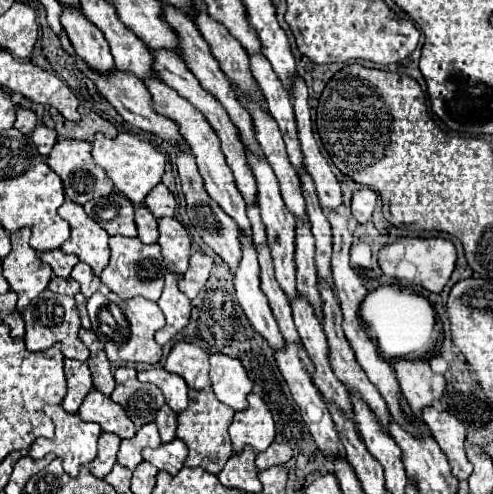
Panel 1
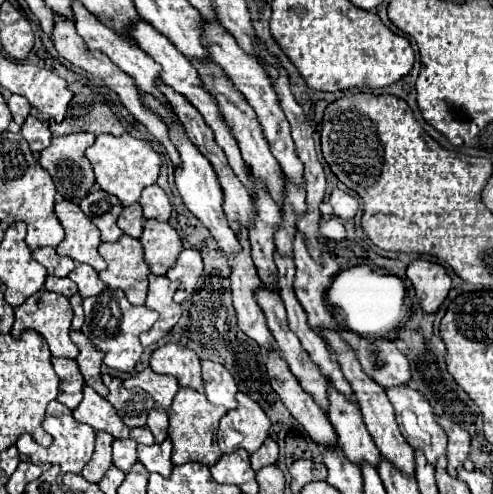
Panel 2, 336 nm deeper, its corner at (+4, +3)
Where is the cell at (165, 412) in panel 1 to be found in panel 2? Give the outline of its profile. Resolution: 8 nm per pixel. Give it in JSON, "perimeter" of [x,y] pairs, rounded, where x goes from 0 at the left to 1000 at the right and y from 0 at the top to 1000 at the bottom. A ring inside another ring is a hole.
{"perimeter":[[[312,826],[300,838],[300,858],[296,862],[312,879],[312,891],[316,895],[333,895],[337,891],[337,879],[341,879],[341,838],[337,838],[337,830]]]}

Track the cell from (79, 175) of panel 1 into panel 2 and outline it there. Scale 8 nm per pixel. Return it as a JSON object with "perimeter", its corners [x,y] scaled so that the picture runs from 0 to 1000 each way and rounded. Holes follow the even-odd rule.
{"perimeter":[[[138,271],[138,275],[118,275],[105,283],[105,291],[81,312],[81,332],[89,344],[97,344],[97,352],[105,356],[114,385],[122,397],[130,397],[134,405],[158,409],[170,397],[178,397],[183,381],[195,372],[191,360],[191,344],[174,320],[174,300],[187,296],[195,283],[191,271]]]}

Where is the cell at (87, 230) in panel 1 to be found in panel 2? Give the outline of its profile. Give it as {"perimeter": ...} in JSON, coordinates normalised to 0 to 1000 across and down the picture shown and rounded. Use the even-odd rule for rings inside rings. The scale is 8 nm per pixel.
{"perimeter":[[[126,405],[114,413],[114,437],[134,470],[134,482],[118,494],[114,510],[154,530],[183,534],[195,551],[207,551],[215,543],[215,530],[199,514],[203,466],[183,449],[162,417],[142,405]]]}

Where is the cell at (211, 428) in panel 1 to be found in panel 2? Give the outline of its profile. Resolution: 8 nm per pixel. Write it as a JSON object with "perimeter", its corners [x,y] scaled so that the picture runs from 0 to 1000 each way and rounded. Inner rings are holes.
{"perimeter":[[[365,785],[349,822],[341,826],[341,842],[345,842],[341,883],[353,899],[349,935],[357,943],[377,939],[377,935],[410,935],[418,943],[434,943],[450,923],[442,895],[438,895],[438,874],[442,874],[442,850],[454,838],[458,838],[458,826],[426,818],[418,810],[418,798],[389,789],[389,785]]]}

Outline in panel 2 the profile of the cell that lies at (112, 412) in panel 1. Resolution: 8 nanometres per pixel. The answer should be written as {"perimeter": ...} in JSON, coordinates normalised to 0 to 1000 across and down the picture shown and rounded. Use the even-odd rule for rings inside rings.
{"perimeter":[[[170,781],[170,810],[146,838],[158,854],[183,858],[191,870],[211,870],[231,887],[260,887],[264,879],[264,866],[243,850],[227,818],[187,789],[187,781]]]}

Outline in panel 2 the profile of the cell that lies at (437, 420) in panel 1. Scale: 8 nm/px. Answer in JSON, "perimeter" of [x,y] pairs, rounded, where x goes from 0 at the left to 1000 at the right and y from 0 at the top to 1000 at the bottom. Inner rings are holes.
{"perimeter":[[[832,781],[787,785],[783,802],[803,830],[811,874],[828,899],[840,911],[856,911],[872,939],[884,939],[892,923],[905,923],[909,883],[884,854],[872,814]]]}

